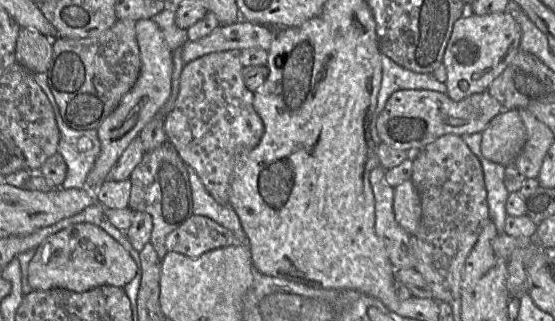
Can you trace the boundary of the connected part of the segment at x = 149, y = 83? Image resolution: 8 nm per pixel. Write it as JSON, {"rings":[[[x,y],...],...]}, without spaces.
{"rings":[[[151,19],[136,21],[135,28],[141,59],[140,73],[131,90],[123,96],[118,106],[97,128],[100,153],[87,175],[87,188],[96,188],[107,179],[109,171],[123,151],[139,135],[171,95],[172,51],[167,46],[161,29]]]}

